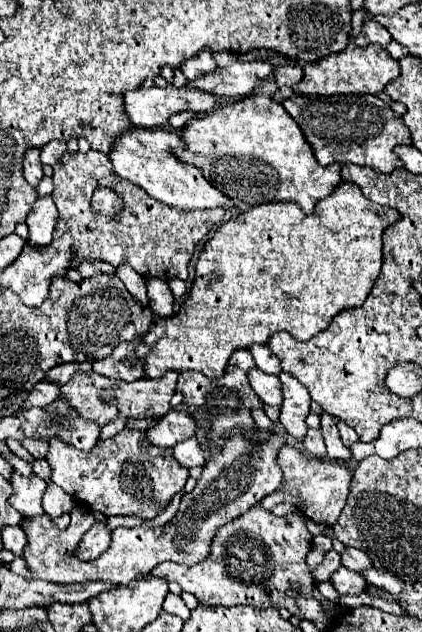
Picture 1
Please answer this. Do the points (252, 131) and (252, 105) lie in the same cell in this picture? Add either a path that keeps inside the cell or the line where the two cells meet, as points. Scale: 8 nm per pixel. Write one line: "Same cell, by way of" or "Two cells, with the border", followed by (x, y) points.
Same cell, by way of (251, 118)

